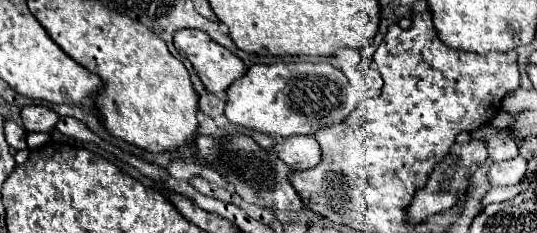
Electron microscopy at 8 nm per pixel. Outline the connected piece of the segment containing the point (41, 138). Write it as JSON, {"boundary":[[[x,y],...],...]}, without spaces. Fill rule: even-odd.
{"boundary":[[[30,133],[26,137],[26,142],[30,150],[38,149],[43,147],[46,143],[51,140],[50,134],[48,133]]]}

